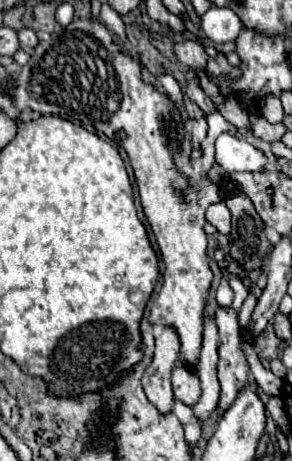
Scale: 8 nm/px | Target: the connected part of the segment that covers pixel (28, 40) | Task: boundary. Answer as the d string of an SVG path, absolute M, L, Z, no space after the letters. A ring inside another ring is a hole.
M29 28L19 30L19 44L21 44L21 48L23 48L27 54L31 54L31 50L37 46L37 36L35 36L35 32L29 30Z

